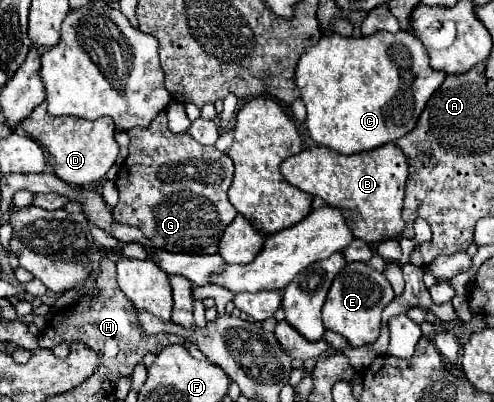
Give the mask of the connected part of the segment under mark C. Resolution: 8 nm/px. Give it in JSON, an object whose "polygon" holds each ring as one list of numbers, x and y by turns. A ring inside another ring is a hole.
{"polygon":[[375,32,361,38,345,38,339,34,323,36,315,46,305,50,295,68,295,84,307,108,307,130,311,140,333,148,341,154,357,154,379,148,405,136,417,124,427,100,445,80,445,72,429,66,423,44,409,32]]}

